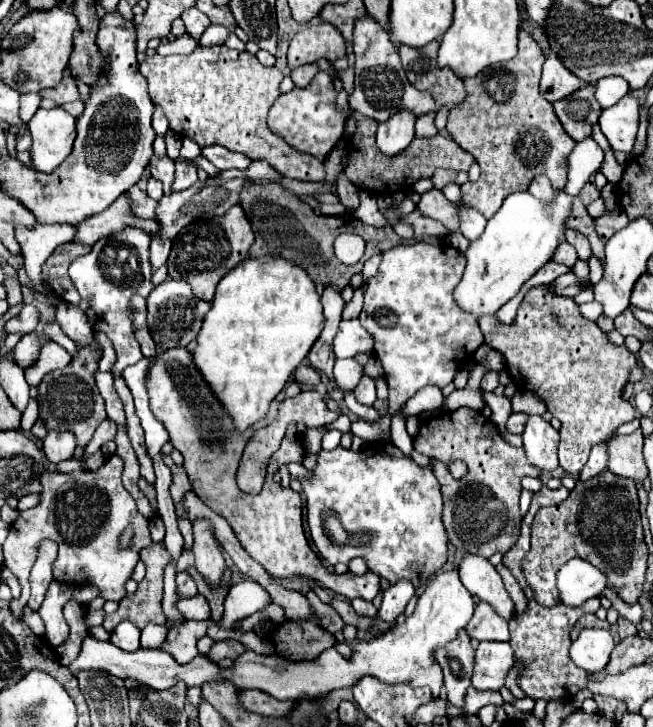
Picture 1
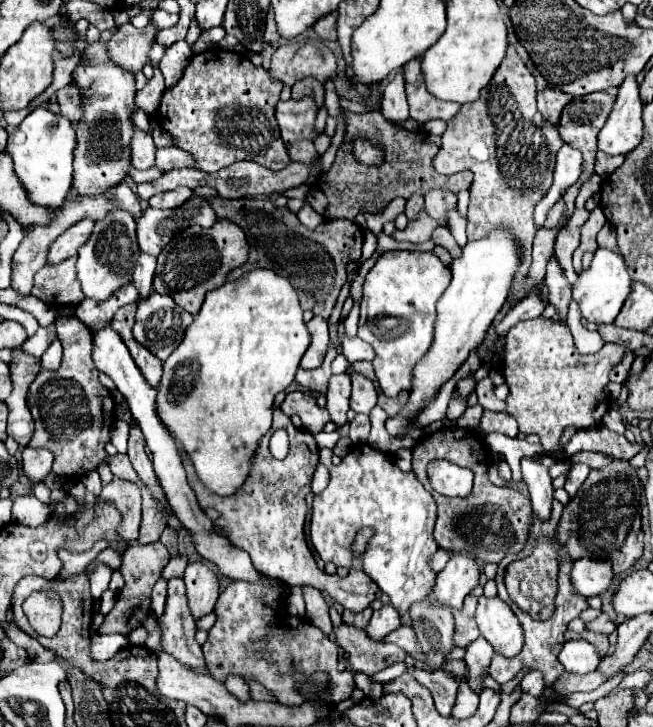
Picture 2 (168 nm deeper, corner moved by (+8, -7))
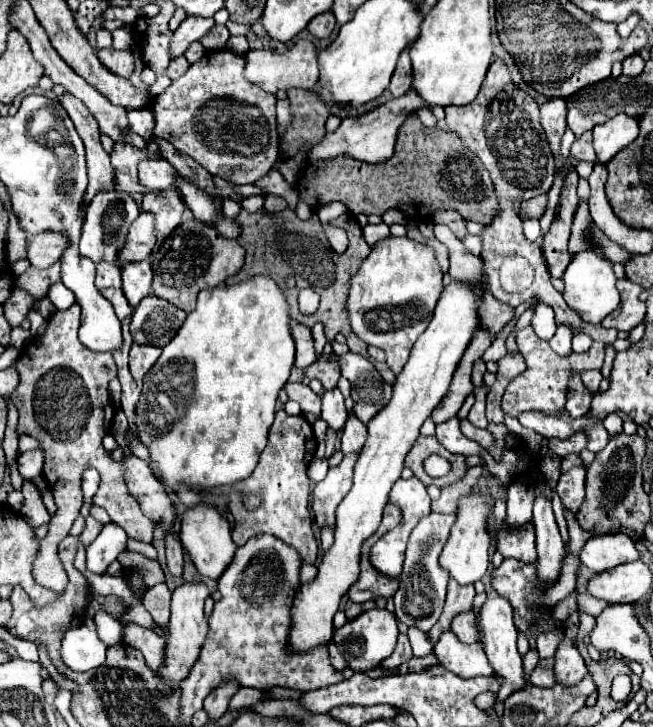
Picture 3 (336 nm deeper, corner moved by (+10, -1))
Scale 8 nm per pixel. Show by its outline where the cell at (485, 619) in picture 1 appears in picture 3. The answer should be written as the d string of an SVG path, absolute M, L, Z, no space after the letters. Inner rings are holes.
M450 579L448 581L448 595L446 595L444 611L440 615L440 621L436 623L436 629L440 629L440 631L450 629L450 621L452 621L454 615L472 609L474 595L476 595L474 585L458 585L454 579Z

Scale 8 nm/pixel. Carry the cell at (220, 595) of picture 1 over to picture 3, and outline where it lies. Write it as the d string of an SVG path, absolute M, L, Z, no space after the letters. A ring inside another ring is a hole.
M130 551L120 553L118 561L120 561L122 565L134 565L134 567L138 567L138 569L144 573L144 581L146 581L148 587L152 587L152 585L156 585L156 583L164 583L164 571L160 569L158 561L150 561L150 559L146 559L144 555L140 555L140 553L130 553Z

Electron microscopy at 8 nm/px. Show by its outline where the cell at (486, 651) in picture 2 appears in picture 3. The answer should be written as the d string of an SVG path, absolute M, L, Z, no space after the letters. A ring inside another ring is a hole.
M464 611L458 613L452 619L452 631L456 633L456 637L462 643L476 643L478 641L478 633L476 633L476 613L474 611Z

